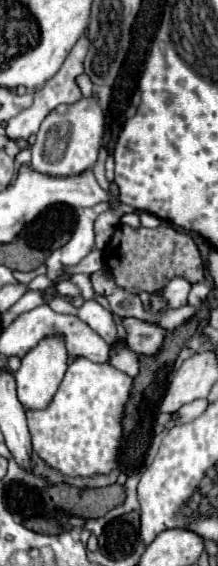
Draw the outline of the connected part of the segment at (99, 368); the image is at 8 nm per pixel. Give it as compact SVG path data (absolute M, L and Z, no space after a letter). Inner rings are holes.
M74 359L50 405L42 411L28 411L28 429L32 433L34 453L64 475L110 473L118 467L118 449L122 437L122 413L130 397L132 379L110 363Z

